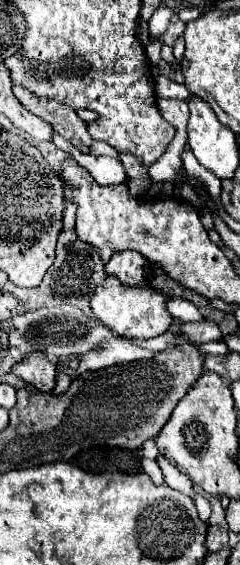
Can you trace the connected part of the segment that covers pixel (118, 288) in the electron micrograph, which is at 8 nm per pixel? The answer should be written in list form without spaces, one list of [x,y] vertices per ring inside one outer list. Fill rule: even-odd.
[[[108,274],[104,284],[100,284],[90,300],[90,308],[94,312],[94,316],[106,326],[110,328],[114,334],[124,336],[124,338],[140,338],[140,340],[150,340],[156,338],[164,332],[168,332],[172,328],[172,316],[166,308],[168,304],[168,296],[150,286],[148,282],[136,284],[136,286],[126,286],[124,282],[120,282],[114,274]]]

